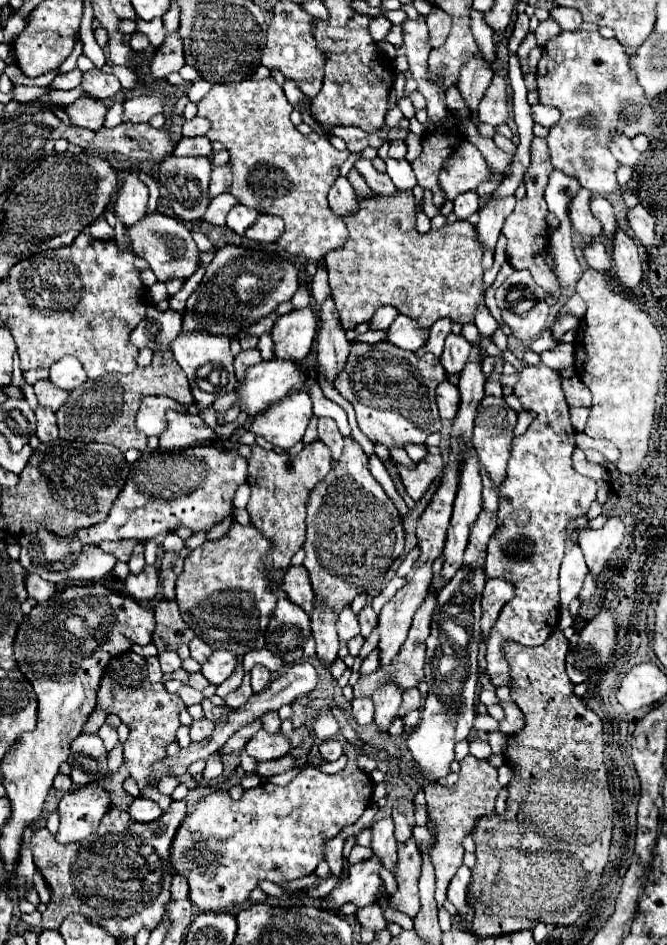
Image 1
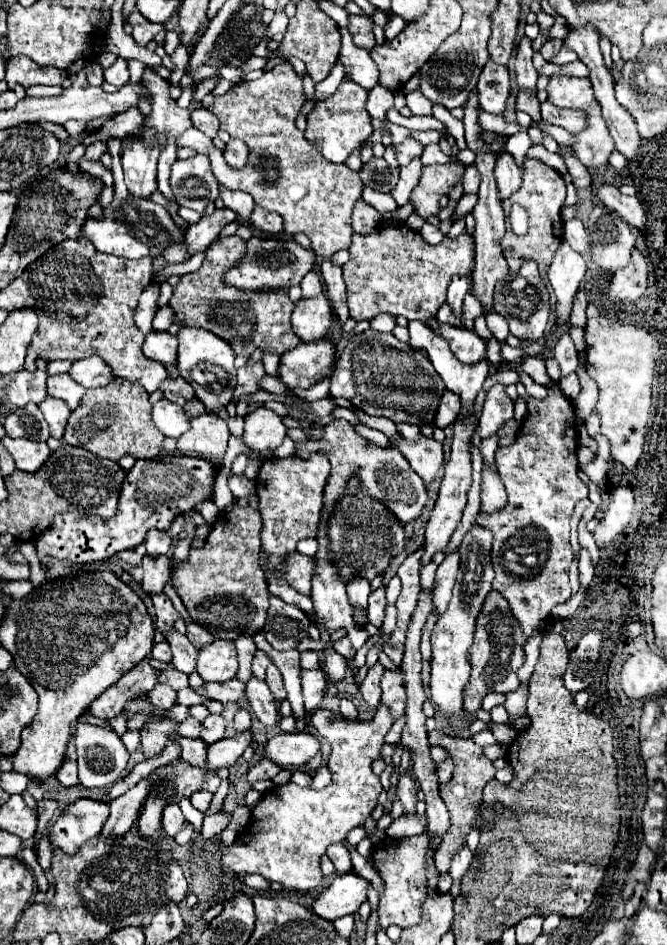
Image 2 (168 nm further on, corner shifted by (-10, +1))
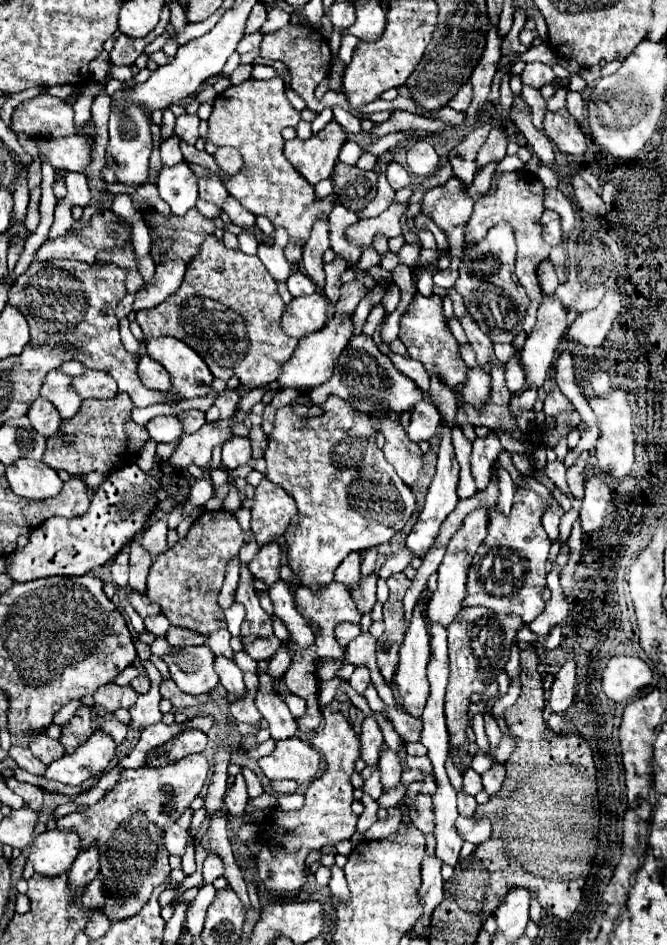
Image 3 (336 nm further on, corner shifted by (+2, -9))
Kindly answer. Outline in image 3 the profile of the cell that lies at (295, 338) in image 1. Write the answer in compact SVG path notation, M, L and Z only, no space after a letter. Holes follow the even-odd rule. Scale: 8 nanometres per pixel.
M321 292L293 298L281 316L281 328L287 336L303 338L317 332L329 320L329 304Z

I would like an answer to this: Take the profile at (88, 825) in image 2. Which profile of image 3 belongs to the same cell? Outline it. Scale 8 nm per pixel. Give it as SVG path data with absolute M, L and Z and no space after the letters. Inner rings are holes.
M47 830L29 848L29 860L37 874L57 876L71 868L81 850L81 838L73 830Z

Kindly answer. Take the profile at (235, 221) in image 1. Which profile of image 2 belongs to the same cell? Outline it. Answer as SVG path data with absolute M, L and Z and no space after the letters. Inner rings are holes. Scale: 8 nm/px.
M219 186L219 198L223 200L223 204L227 206L227 208L231 208L241 220L249 220L249 216L251 216L251 210L253 210L253 206L255 206L255 202L253 202L253 198L249 196L249 194L245 194L245 192L241 192L241 190L227 190L225 186Z

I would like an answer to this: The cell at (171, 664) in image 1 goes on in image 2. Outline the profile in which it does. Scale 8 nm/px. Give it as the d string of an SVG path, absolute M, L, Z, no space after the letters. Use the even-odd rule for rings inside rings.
M165 640L159 642L159 644L155 644L151 656L157 658L157 660L161 660L161 662L171 662L171 648L169 648L169 644Z

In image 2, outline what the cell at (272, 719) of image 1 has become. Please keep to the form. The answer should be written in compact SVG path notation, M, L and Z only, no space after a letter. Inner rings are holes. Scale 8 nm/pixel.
M251 678L247 684L247 700L251 704L253 714L265 724L265 726L275 726L277 718L279 718L279 710L277 710L277 702L271 696L265 680L259 678Z

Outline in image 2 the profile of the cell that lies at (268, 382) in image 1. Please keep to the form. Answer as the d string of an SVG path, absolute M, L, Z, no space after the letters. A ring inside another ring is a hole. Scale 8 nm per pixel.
M321 338L317 342L301 342L297 348L285 352L279 362L279 380L289 386L301 386L311 388L313 384L327 378L335 366L337 360L337 348L329 338Z

